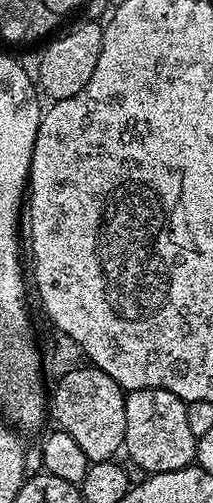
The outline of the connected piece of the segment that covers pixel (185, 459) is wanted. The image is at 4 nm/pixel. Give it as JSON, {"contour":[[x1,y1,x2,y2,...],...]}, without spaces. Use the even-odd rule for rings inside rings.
{"contour":[[161,388,132,390,125,397,126,457,141,464,150,475,180,470,195,462,195,437,185,417,187,403]]}

